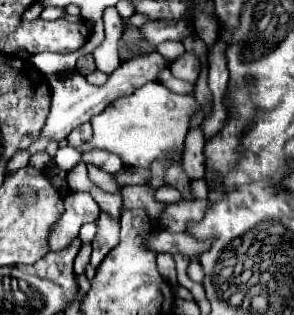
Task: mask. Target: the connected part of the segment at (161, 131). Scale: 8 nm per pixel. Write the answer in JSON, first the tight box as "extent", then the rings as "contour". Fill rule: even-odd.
{"extent":[90,81,200,199],"contour":[[[158,81],[146,83],[140,89],[136,89],[132,95],[112,101],[102,113],[90,119],[94,129],[94,137],[90,145],[92,149],[106,149],[110,153],[116,153],[124,161],[124,167],[148,169],[150,163],[156,159],[170,161],[164,175],[164,185],[178,189],[184,199],[192,199],[190,179],[182,169],[182,151],[184,151],[186,133],[190,129],[190,119],[198,111],[200,111],[200,105],[192,93],[172,95],[172,91]],[[176,155],[178,155],[178,161],[172,163],[172,157]]]}

